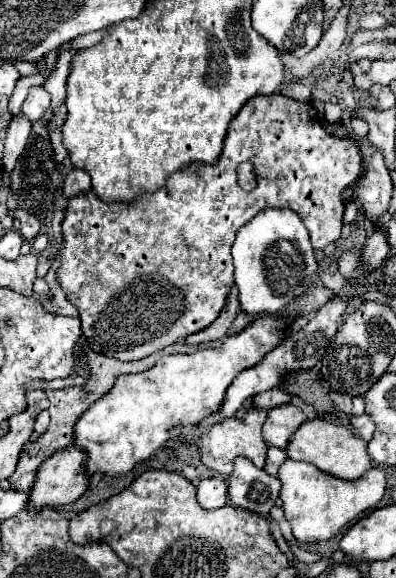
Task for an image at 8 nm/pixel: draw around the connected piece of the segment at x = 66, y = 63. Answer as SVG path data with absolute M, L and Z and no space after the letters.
M60 47L58 51L58 59L56 65L50 73L50 77L44 81L44 89L52 95L52 111L54 117L48 123L48 131L50 131L50 139L52 139L52 147L56 151L56 163L62 163L66 159L66 147L62 141L62 125L66 121L66 79L70 75L70 67L72 67L72 59L78 55L78 49L68 49L68 47Z

